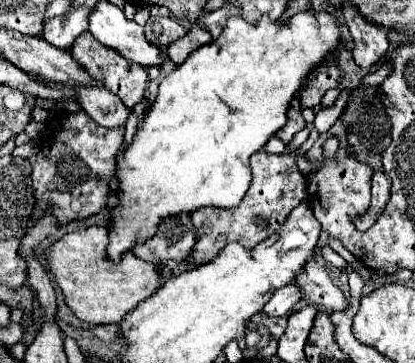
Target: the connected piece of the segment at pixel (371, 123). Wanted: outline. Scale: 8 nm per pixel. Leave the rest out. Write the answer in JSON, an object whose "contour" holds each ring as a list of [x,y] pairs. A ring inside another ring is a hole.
{"contour":[[[360,84],[354,90],[350,90],[340,122],[346,128],[348,136],[346,154],[358,158],[358,162],[366,162],[374,172],[382,172],[382,152],[390,144],[390,118],[386,118],[386,106],[382,106],[380,88]]]}

